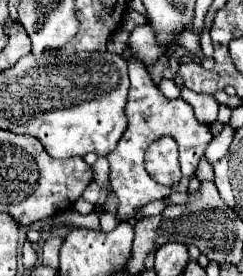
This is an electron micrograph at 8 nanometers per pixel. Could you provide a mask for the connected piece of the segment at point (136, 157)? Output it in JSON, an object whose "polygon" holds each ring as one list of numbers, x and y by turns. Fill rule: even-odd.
{"polygon":[[128,59,128,73,130,73,130,93,128,93,128,103,126,103,128,127,122,139,118,141,116,149,106,157,110,161,110,185,118,197,118,215,122,217,122,221,126,221,128,217,134,217,138,207,150,201,164,199,176,192,187,192,190,177,196,173,196,165,200,157,204,155,206,145,212,139,210,127,206,123,200,123,194,117,192,107,182,97,166,99,160,93,160,89,152,83,148,69,142,63,138,63,138,59],[164,135,174,137,178,141,179,163,182,165,183,177,178,187,164,187,160,183,154,183,154,179,150,179,148,171,144,169,144,153,148,145,154,143,154,139,160,139]]}

